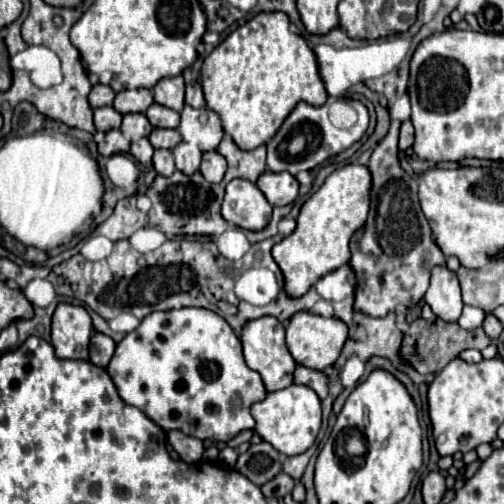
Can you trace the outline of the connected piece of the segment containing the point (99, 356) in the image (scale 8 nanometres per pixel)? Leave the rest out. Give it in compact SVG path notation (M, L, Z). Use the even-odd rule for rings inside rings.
M93 332L91 336L91 342L89 342L89 360L99 366L99 368L105 368L111 360L115 352L115 342L111 338L107 338L105 334L99 334L99 332Z

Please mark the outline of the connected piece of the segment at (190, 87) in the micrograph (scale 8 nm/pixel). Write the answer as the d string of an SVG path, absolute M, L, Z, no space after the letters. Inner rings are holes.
M197 82L187 84L185 88L185 104L195 106L195 108L203 108L205 106L205 98L203 98L203 90Z

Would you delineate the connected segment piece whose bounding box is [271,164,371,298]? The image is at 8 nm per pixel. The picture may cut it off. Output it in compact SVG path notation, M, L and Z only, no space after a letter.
M347 164L327 176L323 186L303 204L297 228L271 248L271 256L283 272L285 292L289 298L299 298L325 274L349 262L349 240L367 220L371 172L361 164Z

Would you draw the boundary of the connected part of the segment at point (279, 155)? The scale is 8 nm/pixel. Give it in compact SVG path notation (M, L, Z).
M327 100L327 104L323 104L323 106L311 106L311 104L299 102L293 108L293 112L285 118L283 126L279 128L279 132L267 142L267 168L271 172L289 172L289 174L297 176L299 172L319 166L327 158L337 156L339 152L347 150L351 144L361 140L361 136L367 130L367 124L369 124L367 108L355 100L355 110L359 114L359 120L349 130L341 130L341 128L335 128L327 116L329 102L331 100Z

